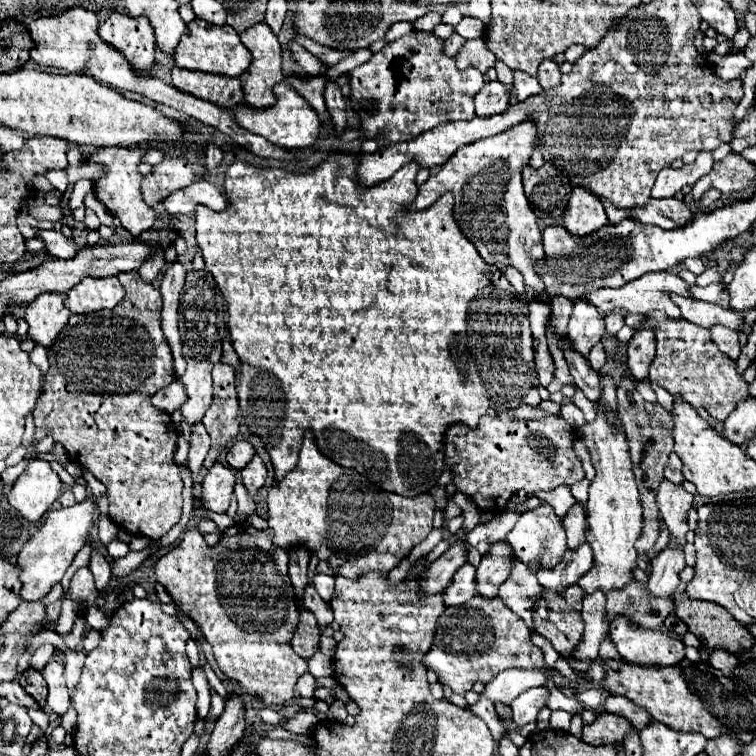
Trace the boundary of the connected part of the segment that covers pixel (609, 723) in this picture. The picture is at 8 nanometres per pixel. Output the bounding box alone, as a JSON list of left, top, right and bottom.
[583,713,633,745]

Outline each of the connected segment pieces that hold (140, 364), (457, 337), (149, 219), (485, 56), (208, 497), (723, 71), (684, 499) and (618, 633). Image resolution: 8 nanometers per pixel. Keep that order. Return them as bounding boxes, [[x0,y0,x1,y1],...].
[[33,271,183,537],[195,153,541,497],[87,147,157,235],[457,39,495,73],[203,463,235,513],[707,53,751,81],[657,479,695,547],[609,615,685,665]]

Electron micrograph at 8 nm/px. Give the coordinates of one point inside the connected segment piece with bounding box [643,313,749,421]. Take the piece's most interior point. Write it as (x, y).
(688, 364)

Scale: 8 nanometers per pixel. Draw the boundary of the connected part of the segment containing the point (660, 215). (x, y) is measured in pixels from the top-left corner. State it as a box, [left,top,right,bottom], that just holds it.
[603,197,693,229]

